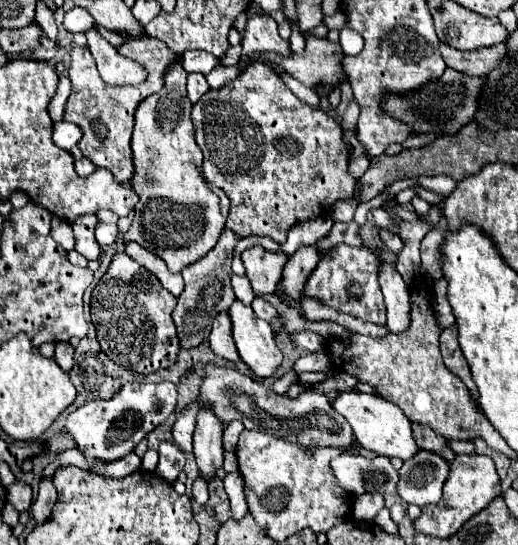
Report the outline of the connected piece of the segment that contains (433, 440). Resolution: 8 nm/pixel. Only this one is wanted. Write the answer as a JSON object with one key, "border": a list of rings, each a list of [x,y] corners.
{"border":[[[412,422],[412,434],[414,434],[414,440],[416,440],[416,444],[420,448],[432,450],[432,452],[440,454],[448,462],[452,462],[452,458],[456,458],[454,450],[448,446],[448,438],[442,438],[442,434],[436,434],[430,426]]]}

